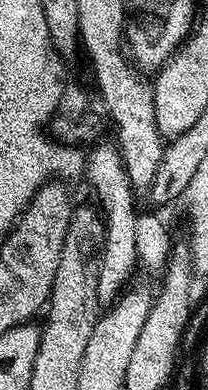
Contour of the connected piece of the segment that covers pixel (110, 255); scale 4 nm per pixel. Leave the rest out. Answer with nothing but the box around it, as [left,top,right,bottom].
[85,142,140,306]

